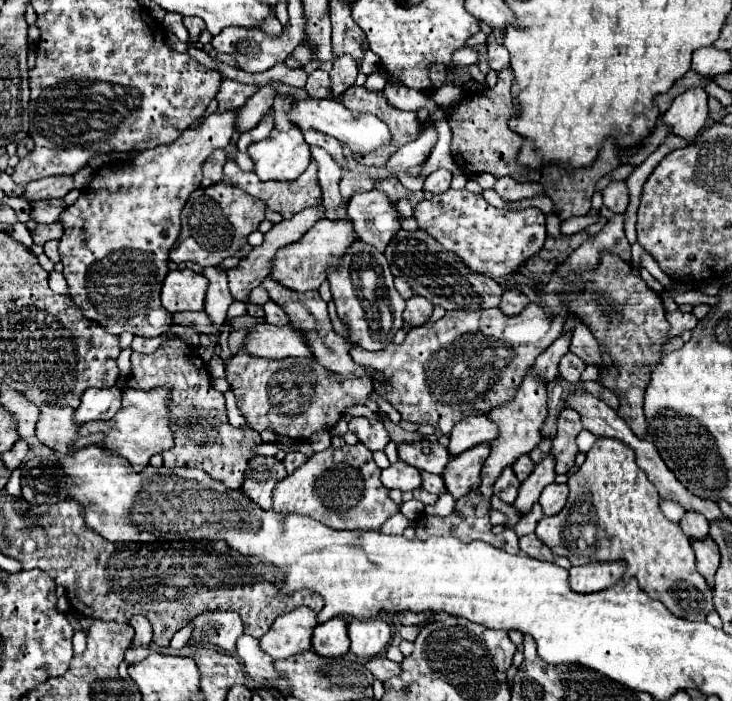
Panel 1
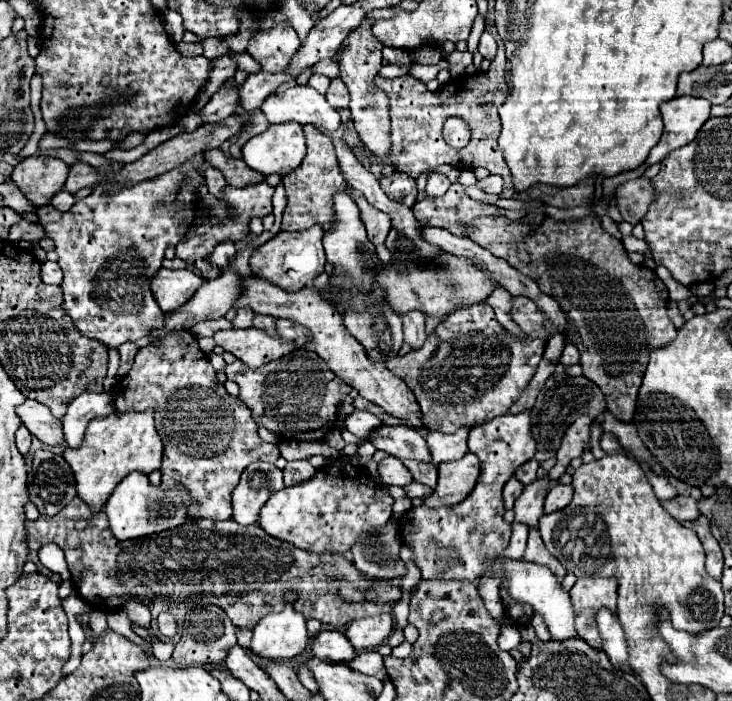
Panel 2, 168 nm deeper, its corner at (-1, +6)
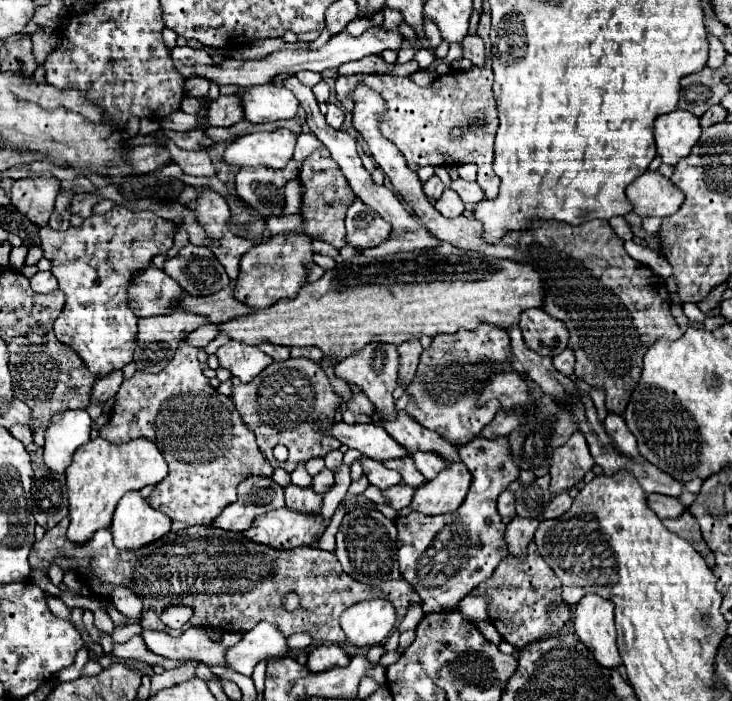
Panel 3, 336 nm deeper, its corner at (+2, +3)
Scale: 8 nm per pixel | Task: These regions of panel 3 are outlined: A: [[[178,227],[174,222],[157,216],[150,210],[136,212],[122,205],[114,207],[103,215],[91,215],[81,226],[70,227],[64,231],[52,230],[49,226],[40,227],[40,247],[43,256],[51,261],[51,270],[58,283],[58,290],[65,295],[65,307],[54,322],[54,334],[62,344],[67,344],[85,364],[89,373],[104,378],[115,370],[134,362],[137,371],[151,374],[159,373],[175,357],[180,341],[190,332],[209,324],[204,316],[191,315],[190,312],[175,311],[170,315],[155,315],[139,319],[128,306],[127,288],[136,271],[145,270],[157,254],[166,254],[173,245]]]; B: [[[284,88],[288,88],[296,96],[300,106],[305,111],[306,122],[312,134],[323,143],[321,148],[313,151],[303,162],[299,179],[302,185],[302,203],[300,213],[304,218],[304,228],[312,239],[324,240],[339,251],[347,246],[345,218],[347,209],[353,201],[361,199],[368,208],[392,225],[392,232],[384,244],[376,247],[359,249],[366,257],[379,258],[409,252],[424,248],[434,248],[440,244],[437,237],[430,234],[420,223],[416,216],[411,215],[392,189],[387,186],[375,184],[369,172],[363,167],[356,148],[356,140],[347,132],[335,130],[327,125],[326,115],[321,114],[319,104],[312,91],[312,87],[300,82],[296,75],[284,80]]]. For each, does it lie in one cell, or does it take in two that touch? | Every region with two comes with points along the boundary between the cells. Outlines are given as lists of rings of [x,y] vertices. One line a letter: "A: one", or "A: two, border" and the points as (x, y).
A: two, border (139, 319), (137, 321), (136, 341), (133, 348), (133, 360)
B: two, border (323, 145), (327, 148), (329, 155), (342, 172), (356, 198)

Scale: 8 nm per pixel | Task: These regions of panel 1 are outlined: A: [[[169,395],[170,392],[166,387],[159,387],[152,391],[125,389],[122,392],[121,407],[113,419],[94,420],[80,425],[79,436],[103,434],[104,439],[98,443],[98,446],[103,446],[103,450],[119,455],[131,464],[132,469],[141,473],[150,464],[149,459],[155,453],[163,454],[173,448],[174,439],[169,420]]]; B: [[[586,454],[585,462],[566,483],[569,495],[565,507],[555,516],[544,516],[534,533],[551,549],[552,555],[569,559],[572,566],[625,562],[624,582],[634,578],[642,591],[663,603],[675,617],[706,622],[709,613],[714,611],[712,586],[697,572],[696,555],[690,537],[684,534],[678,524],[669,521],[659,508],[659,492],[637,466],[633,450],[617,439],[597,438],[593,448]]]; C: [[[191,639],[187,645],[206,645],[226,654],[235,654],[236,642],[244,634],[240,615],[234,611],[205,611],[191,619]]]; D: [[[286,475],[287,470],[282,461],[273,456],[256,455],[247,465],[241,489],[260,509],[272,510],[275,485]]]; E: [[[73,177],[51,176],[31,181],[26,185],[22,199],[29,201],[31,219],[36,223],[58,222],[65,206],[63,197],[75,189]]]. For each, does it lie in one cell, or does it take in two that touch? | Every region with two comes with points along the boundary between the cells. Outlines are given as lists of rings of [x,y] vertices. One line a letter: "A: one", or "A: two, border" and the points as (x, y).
A: one
B: one
C: one
D: one
E: two, border (62, 200), (52, 197), (29, 201)

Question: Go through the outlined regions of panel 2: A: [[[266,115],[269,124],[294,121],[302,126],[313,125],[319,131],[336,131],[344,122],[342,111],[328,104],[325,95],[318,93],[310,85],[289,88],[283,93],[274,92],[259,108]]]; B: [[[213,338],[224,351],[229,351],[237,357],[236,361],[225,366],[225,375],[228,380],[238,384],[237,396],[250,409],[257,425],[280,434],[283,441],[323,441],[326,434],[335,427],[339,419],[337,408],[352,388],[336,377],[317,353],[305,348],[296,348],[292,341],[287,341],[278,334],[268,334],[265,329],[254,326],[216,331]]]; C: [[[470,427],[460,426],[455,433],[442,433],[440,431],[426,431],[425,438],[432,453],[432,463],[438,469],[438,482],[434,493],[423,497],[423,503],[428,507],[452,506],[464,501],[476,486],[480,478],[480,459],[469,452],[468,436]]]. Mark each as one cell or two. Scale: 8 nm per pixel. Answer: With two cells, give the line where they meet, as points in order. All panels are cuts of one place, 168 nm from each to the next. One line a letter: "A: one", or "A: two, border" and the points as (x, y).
A: one
B: two, border (297, 349), (255, 368), (251, 368), (237, 357)
C: two, border (469, 452), (466, 452), (460, 458), (445, 460), (436, 465)

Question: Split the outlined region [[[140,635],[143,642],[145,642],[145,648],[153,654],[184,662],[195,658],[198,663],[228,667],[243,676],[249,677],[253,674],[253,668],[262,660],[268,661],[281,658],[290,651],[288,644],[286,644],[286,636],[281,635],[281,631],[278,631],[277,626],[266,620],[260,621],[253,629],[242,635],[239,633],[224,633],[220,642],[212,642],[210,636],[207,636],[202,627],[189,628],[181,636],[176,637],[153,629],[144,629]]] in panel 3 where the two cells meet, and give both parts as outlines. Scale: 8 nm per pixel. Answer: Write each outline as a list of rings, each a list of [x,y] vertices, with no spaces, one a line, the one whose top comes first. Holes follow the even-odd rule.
[[[262,620],[242,634],[241,640],[236,644],[226,648],[223,659],[226,667],[250,677],[259,662],[281,658],[289,651],[286,636],[281,635],[277,626]]]
[[[202,627],[189,628],[176,637],[153,629],[144,629],[140,635],[145,648],[153,654],[184,662],[195,658],[198,663],[222,667],[226,667],[223,659],[226,648],[242,638],[239,633],[224,633],[220,642],[212,642]]]

